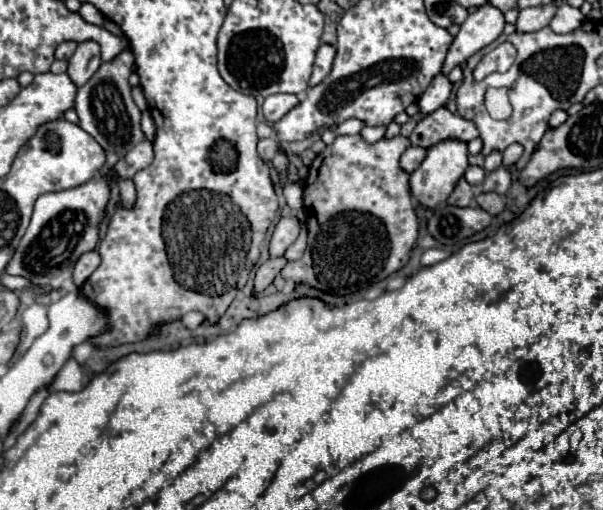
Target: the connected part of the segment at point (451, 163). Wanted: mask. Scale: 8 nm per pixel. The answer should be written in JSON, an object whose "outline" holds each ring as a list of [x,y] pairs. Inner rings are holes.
{"outline":[[[443,140],[435,146],[431,146],[427,150],[427,156],[425,160],[421,162],[421,166],[411,172],[409,176],[409,190],[411,190],[411,196],[417,198],[417,202],[423,206],[423,208],[437,208],[439,204],[447,202],[449,194],[453,192],[457,180],[465,174],[465,168],[469,166],[467,164],[467,144],[465,142],[459,142],[459,140]]]}

